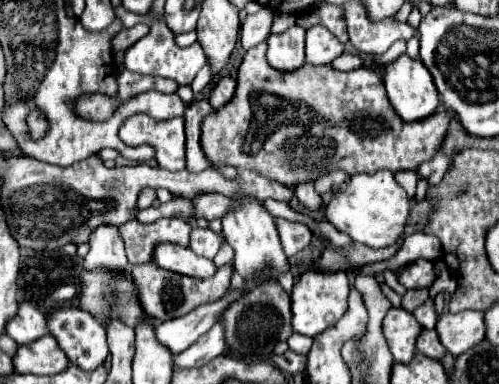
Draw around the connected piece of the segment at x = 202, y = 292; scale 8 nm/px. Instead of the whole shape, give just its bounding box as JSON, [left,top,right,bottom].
[130,264,232,322]

